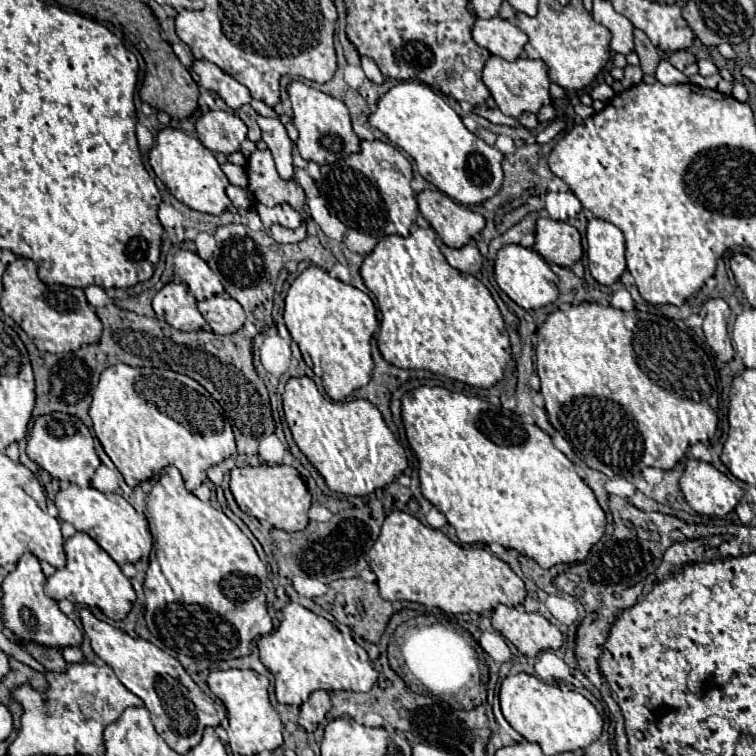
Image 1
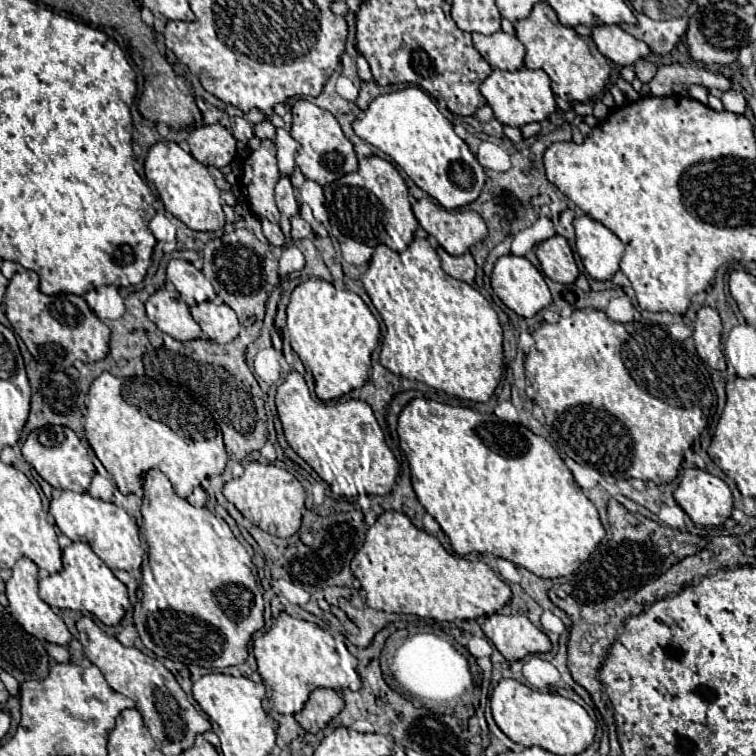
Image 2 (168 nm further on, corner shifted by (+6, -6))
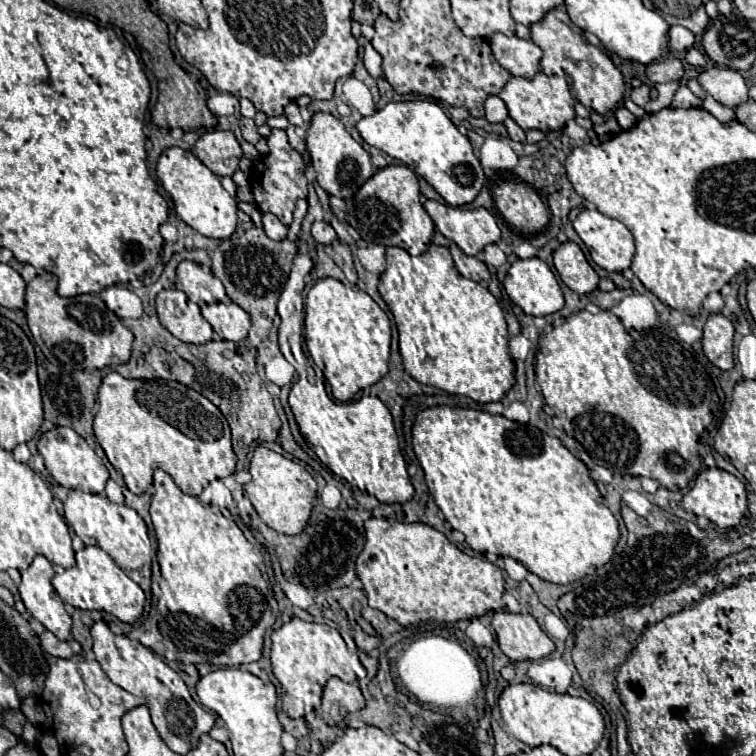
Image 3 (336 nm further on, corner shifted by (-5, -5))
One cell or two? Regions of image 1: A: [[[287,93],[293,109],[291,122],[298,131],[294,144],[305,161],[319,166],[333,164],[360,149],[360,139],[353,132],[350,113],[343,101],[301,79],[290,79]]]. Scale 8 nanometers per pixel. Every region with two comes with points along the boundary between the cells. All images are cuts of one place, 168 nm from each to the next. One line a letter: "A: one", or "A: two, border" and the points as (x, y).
A: one

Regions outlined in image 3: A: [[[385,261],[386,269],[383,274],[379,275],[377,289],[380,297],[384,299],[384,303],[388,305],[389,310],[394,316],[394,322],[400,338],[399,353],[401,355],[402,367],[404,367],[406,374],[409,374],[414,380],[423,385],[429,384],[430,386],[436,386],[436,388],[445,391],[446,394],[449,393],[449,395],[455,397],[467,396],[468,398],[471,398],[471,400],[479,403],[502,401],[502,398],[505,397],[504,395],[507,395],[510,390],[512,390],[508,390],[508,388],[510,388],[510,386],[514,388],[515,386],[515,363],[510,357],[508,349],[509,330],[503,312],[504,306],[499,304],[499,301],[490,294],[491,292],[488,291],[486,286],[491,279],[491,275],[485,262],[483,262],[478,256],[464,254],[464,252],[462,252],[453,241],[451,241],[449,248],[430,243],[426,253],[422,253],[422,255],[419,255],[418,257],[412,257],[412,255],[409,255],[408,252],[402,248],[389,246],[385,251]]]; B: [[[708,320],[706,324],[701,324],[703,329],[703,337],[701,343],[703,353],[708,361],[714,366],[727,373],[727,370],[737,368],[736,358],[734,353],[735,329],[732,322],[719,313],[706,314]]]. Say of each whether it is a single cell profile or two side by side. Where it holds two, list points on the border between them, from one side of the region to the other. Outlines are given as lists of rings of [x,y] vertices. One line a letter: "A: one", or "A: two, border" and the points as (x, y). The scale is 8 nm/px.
A: two, border (449, 248), (448, 251), (456, 269), (465, 277), (481, 282), (485, 286)
B: one

